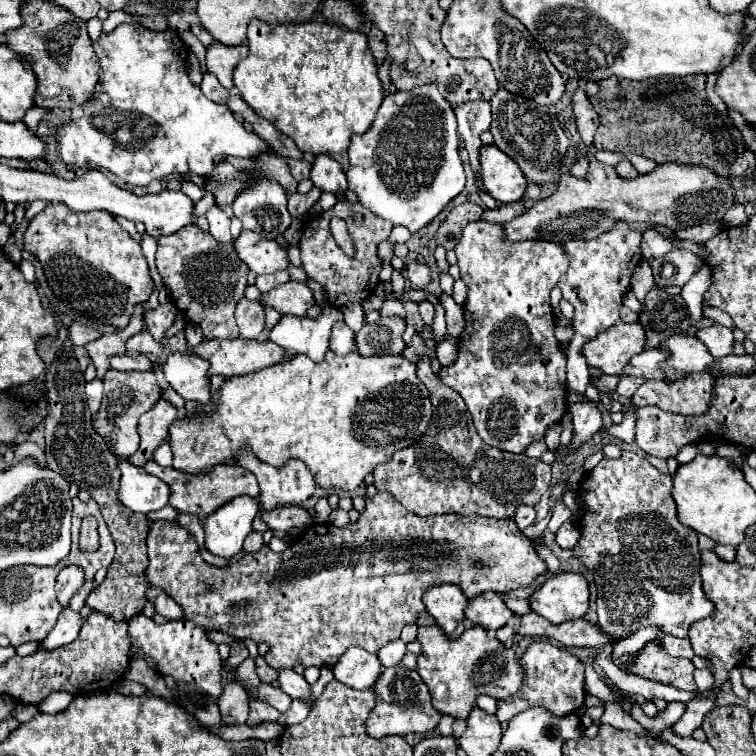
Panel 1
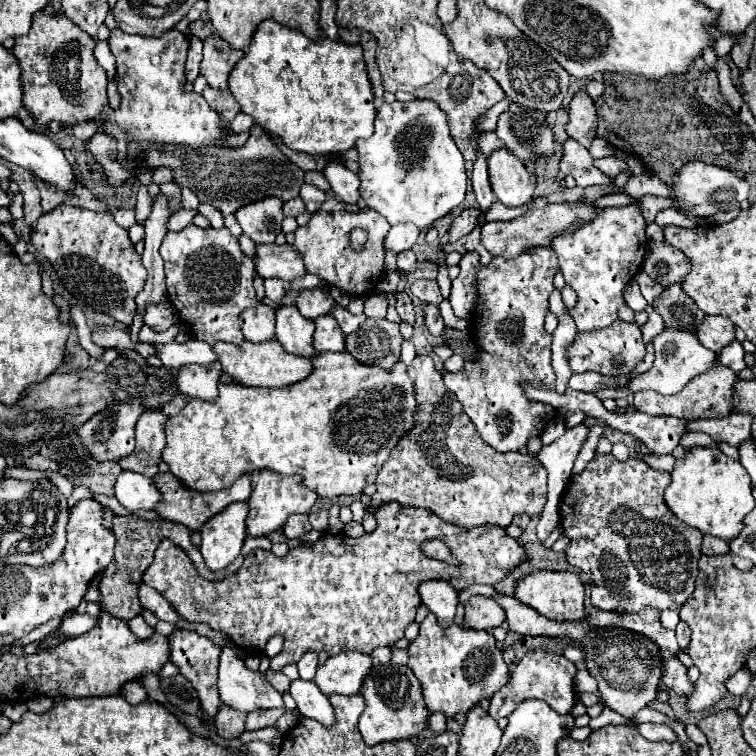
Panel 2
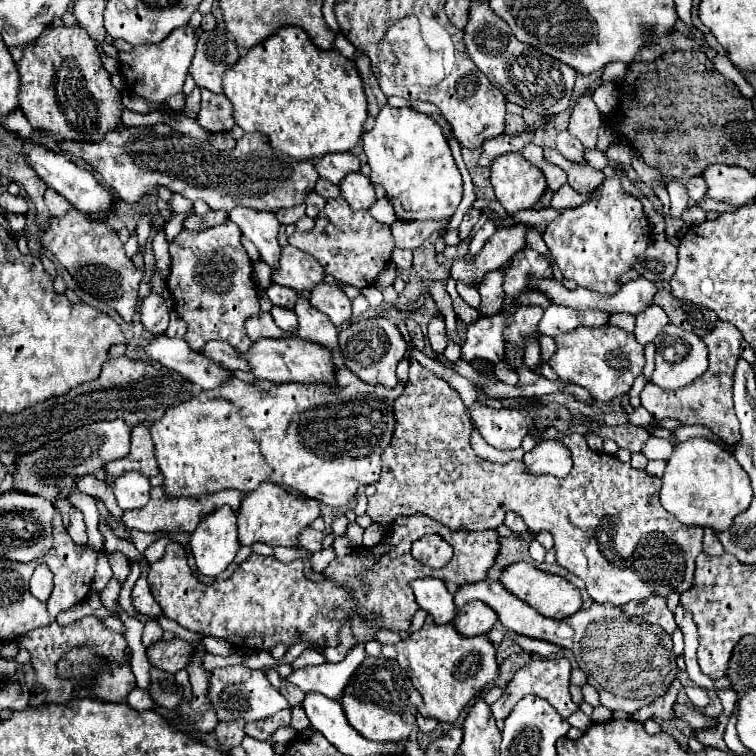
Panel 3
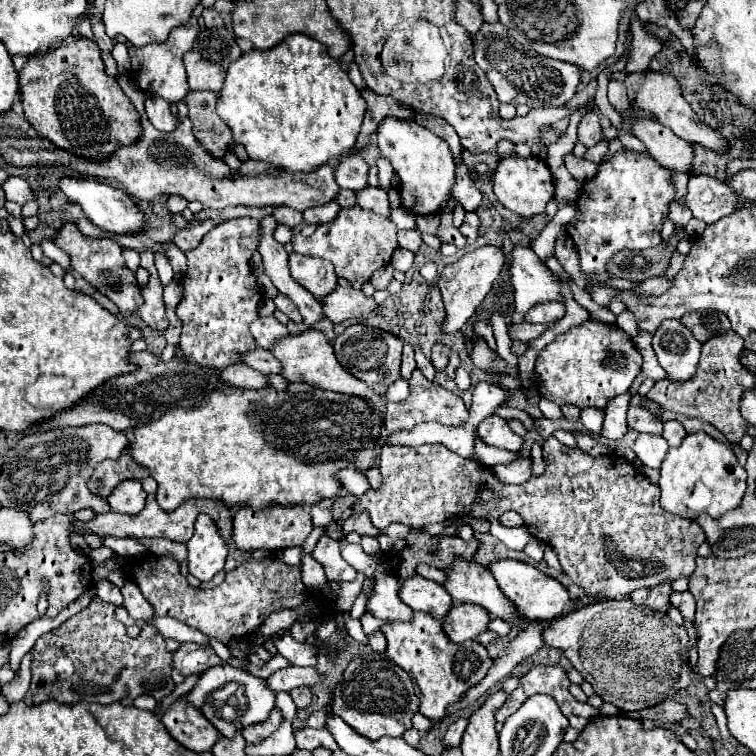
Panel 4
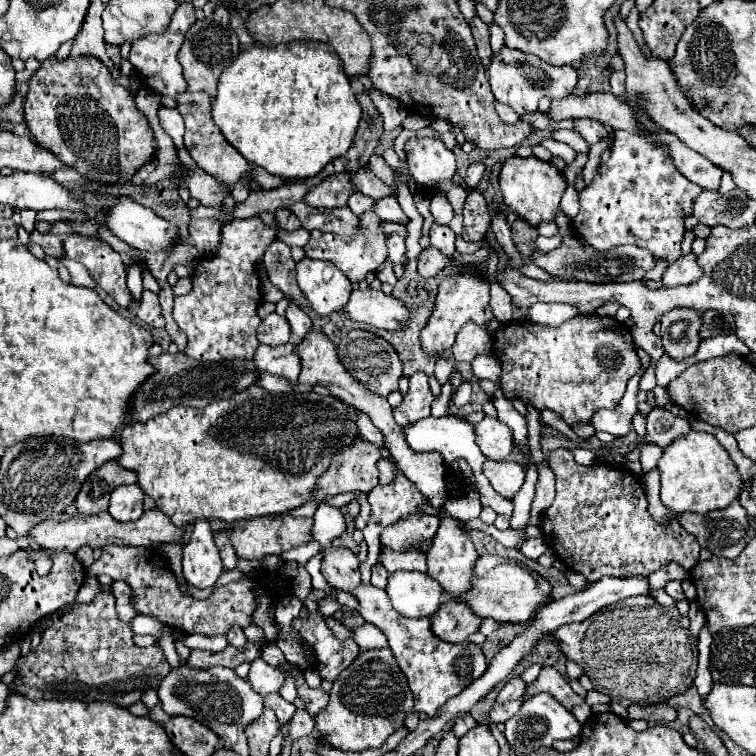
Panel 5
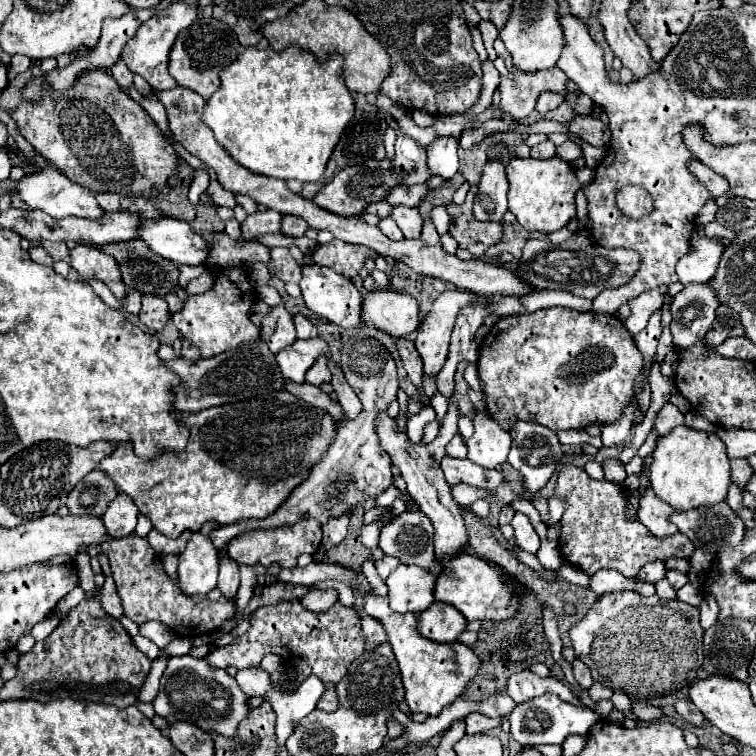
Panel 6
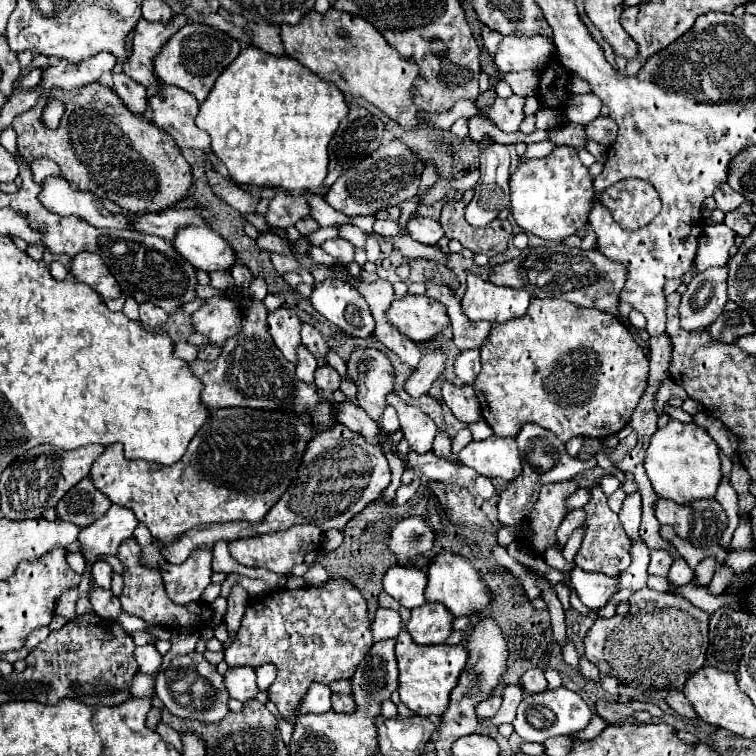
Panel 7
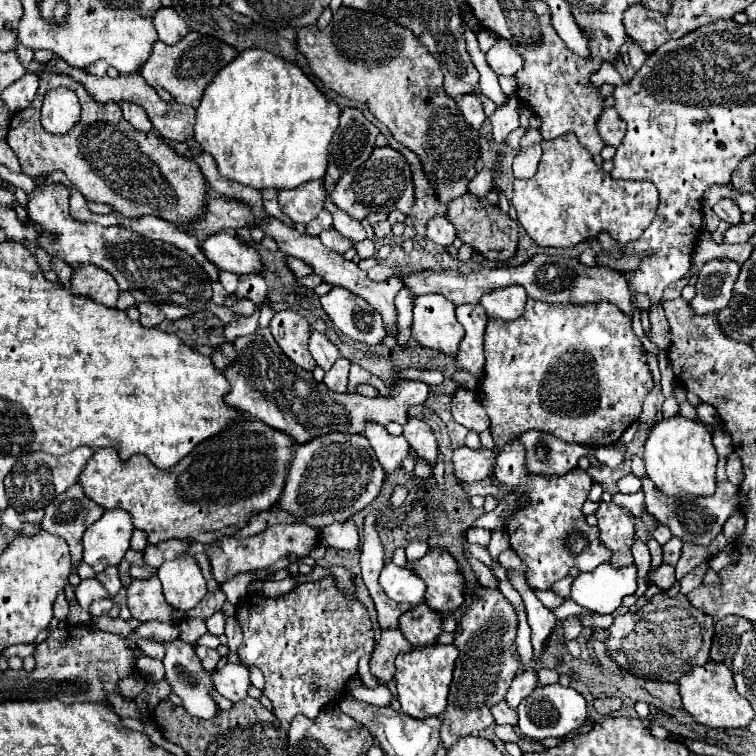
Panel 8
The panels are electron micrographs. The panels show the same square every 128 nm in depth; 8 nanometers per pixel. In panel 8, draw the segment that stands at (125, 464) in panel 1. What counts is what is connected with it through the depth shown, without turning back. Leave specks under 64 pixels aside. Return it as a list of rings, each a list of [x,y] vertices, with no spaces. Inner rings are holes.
[[[106,510],[82,536],[84,562],[94,572],[102,572],[106,566],[118,566],[130,548],[132,530],[134,524],[128,512]]]

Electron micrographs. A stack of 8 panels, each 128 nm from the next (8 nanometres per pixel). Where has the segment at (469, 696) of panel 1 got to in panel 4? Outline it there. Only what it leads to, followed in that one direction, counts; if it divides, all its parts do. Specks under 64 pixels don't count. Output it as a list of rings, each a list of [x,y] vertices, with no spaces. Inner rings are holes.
[[[414,612],[410,622],[392,622],[384,626],[382,632],[388,640],[388,656],[414,680],[414,688],[420,698],[420,714],[430,720],[442,720],[448,706],[460,702],[462,696],[488,674],[494,662],[486,646],[476,640],[454,644],[442,630],[442,624],[424,612]]]

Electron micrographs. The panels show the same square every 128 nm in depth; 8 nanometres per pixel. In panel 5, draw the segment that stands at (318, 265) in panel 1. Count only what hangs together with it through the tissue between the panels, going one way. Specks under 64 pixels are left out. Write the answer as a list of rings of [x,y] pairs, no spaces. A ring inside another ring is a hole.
[[[362,212],[360,216],[360,226],[358,226],[358,232],[344,238],[344,236],[338,236],[338,234],[330,234],[330,232],[324,232],[318,240],[308,240],[308,244],[304,246],[304,254],[308,258],[316,258],[316,260],[328,260],[332,264],[336,264],[352,284],[358,284],[366,278],[368,272],[376,272],[378,266],[382,266],[388,258],[388,248],[386,248],[386,234],[384,234],[384,228],[382,228],[382,220],[372,212]]]

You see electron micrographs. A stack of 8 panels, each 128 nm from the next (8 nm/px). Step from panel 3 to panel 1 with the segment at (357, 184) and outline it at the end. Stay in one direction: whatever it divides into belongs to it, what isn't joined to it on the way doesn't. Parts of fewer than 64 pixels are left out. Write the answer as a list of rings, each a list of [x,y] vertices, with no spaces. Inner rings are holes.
[[[318,154],[314,158],[312,170],[310,170],[310,180],[314,182],[316,188],[320,188],[324,192],[340,194],[348,188],[346,174],[342,172],[342,166],[326,154]]]

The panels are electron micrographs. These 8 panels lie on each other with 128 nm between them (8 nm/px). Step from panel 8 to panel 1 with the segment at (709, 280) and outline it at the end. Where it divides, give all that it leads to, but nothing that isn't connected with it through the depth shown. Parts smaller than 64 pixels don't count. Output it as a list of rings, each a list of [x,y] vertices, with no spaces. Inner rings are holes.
[[[676,334],[664,340],[660,348],[670,352],[668,362],[662,366],[662,370],[668,374],[668,382],[680,380],[692,372],[706,372],[712,364],[708,348],[696,336]],[[620,374],[620,376],[618,376],[616,394],[618,394],[618,396],[624,396],[624,398],[632,398],[632,394],[636,392],[636,388],[638,388],[640,384],[642,384],[642,380],[632,378],[632,376],[626,376],[626,374]]]

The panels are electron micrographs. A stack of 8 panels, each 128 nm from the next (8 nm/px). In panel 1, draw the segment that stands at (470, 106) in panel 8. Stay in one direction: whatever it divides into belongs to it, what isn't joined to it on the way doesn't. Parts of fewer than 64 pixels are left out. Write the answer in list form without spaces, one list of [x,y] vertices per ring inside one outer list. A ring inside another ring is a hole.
[[[436,82],[412,90],[396,90],[384,96],[374,124],[364,134],[352,134],[348,148],[350,168],[346,170],[348,188],[376,216],[406,226],[410,232],[418,232],[464,190],[466,174],[458,158],[458,144],[454,108],[450,108],[450,102],[438,92]]]

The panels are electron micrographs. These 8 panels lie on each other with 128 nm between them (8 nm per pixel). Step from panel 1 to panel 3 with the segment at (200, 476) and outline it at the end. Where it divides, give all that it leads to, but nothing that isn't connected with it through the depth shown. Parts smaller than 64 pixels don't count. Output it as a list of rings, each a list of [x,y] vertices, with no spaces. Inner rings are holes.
[[[156,486],[150,492],[150,504],[146,504],[144,508],[138,508],[138,510],[124,512],[122,520],[124,520],[124,524],[128,528],[136,528],[136,530],[142,530],[142,532],[160,532],[160,530],[170,532],[170,534],[176,534],[176,532],[194,532],[196,524],[204,516],[212,514],[214,510],[222,508],[224,504],[232,506],[234,510],[238,510],[240,502],[242,502],[242,496],[244,496],[242,492],[230,490],[230,492],[218,492],[214,496],[200,496],[198,500],[194,500],[194,498],[170,498],[170,496],[166,496],[164,486]]]

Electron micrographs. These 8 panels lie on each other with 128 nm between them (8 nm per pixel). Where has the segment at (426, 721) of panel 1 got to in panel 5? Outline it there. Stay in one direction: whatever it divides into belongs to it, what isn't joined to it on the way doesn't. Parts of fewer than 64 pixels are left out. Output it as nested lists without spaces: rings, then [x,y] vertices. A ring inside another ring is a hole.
[[[388,648],[380,650],[362,650],[358,658],[336,678],[332,692],[330,692],[330,702],[326,710],[316,714],[316,728],[320,732],[318,742],[324,742],[324,738],[340,748],[340,750],[364,750],[364,748],[380,748],[390,734],[396,730],[404,728],[404,718],[406,714],[414,712],[414,698],[408,688],[406,676],[398,668],[392,652]]]

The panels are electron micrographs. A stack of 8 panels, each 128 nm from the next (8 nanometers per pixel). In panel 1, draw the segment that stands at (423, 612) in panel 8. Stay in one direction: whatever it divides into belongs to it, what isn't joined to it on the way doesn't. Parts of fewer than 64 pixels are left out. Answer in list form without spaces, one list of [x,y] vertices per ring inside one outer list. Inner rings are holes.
[[[486,592],[470,600],[466,606],[466,618],[474,624],[482,624],[490,632],[506,626],[512,616],[514,612],[504,604],[502,594],[498,592]]]

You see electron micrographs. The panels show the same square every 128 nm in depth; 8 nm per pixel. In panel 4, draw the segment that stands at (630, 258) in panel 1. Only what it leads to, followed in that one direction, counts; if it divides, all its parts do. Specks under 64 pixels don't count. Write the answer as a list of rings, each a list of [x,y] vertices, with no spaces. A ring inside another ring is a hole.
[[[622,150],[616,152],[608,162],[600,164],[596,178],[582,186],[582,194],[576,200],[576,216],[566,224],[566,234],[572,238],[574,248],[580,256],[580,270],[584,274],[598,274],[604,272],[604,260],[612,260],[620,250],[644,250],[660,244],[662,218],[668,214],[668,202],[672,200],[674,188],[670,182],[670,170],[652,158],[640,156],[632,150]],[[520,322],[520,324],[512,324],[512,330],[510,330],[510,338],[514,340],[522,340],[522,342],[532,342],[534,338],[542,336],[548,328],[552,328],[554,322],[548,322],[548,324],[528,324],[528,322]]]

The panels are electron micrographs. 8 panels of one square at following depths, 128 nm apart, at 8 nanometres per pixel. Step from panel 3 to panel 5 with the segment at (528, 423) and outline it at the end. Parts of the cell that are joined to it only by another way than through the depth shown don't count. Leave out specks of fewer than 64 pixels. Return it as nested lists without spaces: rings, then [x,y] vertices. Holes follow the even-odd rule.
[[[486,416],[480,424],[476,424],[476,436],[478,446],[490,460],[504,460],[514,448],[512,430],[500,420],[490,416]]]

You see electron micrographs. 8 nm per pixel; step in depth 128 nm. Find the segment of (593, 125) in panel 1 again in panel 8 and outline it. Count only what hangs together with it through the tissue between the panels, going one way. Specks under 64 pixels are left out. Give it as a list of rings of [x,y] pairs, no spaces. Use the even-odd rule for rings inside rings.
[[[604,108],[604,112],[598,118],[598,134],[608,146],[618,146],[624,136],[624,124],[614,108]]]

